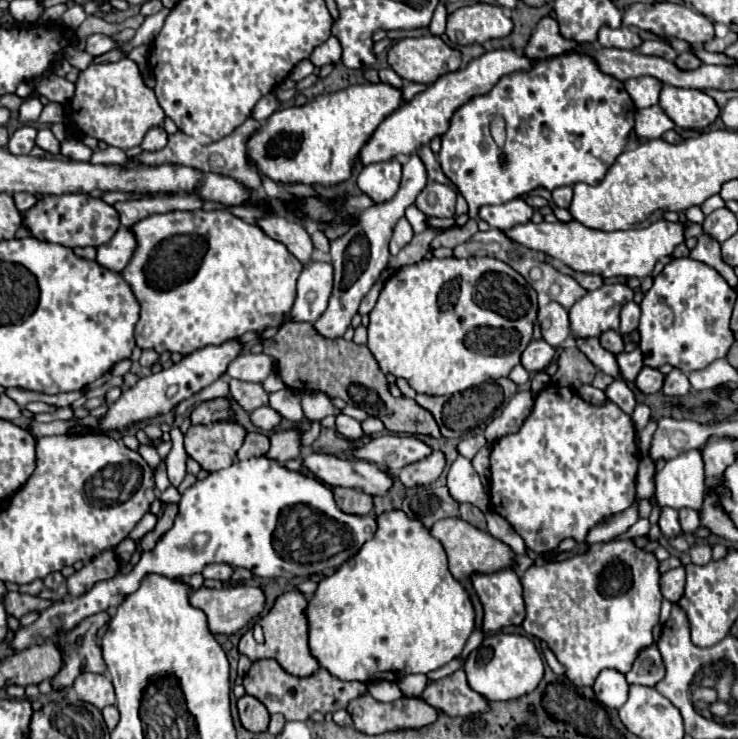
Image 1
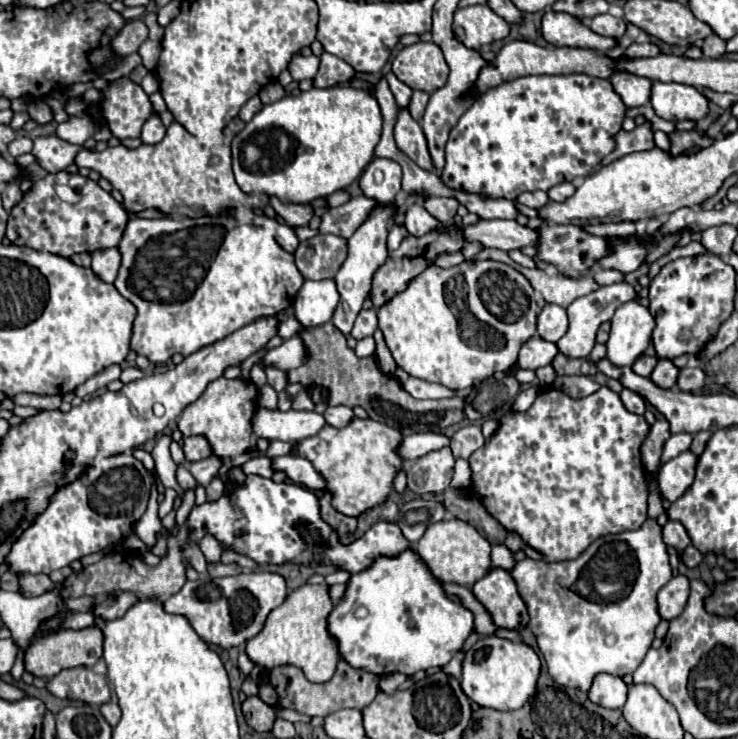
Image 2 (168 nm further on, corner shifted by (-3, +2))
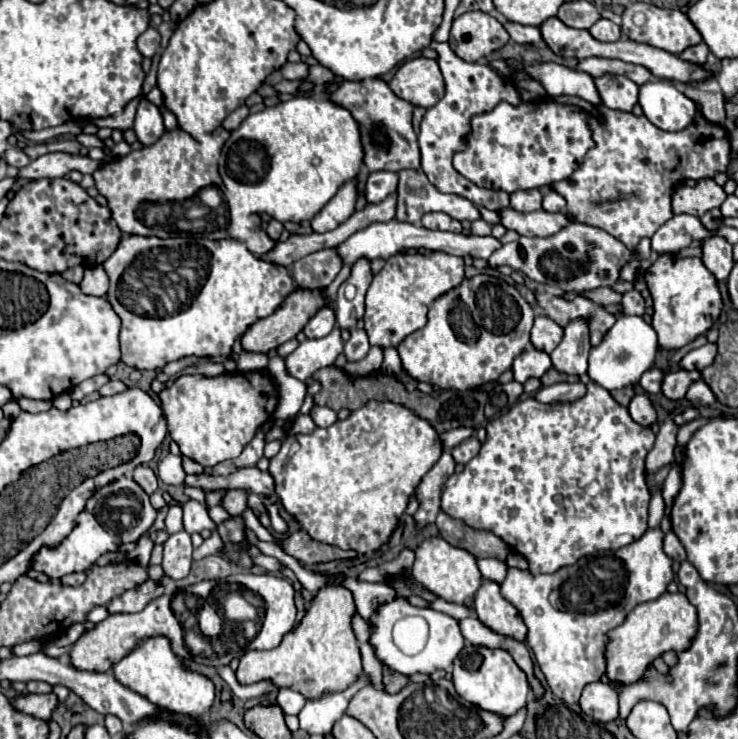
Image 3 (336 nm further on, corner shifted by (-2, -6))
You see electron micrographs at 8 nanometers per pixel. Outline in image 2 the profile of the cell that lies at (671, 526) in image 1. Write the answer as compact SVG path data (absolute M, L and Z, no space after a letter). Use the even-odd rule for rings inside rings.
M668 520L664 526L664 542L666 542L666 546L676 548L678 552L684 550L686 546L690 546L690 538L688 538L686 528L680 522L672 522L672 520Z

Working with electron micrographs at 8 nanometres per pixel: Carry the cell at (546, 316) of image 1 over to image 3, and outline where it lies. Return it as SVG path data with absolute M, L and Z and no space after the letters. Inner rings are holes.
M547 316L535 318L535 324L531 328L531 344L537 350L551 354L557 348L557 344L561 342L561 338L563 338L563 328L555 320L551 320Z

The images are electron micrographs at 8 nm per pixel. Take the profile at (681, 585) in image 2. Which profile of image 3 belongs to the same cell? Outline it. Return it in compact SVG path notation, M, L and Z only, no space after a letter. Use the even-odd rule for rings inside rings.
M665 592L653 602L639 604L627 620L611 632L611 642L607 648L607 676L619 678L625 684L633 682L639 674L643 674L653 658L663 652L679 652L697 632L697 614L695 606L687 600L683 592Z

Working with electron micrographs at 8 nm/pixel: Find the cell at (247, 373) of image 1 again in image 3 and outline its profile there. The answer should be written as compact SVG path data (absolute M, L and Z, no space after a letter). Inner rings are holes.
M339 326L333 328L333 332L319 340L305 340L297 346L295 352L291 352L285 358L287 374L297 380L311 378L317 370L329 366L335 362L335 358L343 352L341 342L341 330Z

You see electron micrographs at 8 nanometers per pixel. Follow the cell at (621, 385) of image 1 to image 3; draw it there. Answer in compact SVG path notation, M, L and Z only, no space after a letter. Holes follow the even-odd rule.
M633 396L627 410L629 410L631 418L641 426L651 426L657 420L657 412L651 406L647 396Z

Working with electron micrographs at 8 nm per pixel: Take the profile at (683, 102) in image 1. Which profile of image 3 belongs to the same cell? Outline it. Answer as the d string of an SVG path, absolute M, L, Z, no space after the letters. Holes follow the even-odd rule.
M665 80L643 84L639 90L639 104L651 124L673 132L687 128L699 112L691 98Z

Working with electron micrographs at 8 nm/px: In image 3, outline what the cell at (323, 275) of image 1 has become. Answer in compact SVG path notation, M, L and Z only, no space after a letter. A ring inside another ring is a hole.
M323 306L317 310L317 314L305 324L303 332L307 338L323 338L327 336L335 326L335 310L331 306Z

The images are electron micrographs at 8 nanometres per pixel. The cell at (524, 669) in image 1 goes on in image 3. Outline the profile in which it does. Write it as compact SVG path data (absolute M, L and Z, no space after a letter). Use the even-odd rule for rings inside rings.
M467 644L453 664L453 684L461 698L479 706L481 710L499 714L501 718L513 716L527 704L529 682L519 664L511 658L505 650L491 650L485 646L471 646Z

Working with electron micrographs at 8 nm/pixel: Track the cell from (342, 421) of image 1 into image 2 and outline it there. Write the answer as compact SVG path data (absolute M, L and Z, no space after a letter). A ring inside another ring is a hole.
M328 406L324 412L324 418L330 426L340 428L340 426L346 426L354 418L354 412L348 406Z

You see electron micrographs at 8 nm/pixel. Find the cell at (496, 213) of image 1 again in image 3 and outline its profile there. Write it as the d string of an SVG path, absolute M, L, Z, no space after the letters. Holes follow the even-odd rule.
M401 170L399 172L399 188L397 188L397 220L409 222L409 224L419 224L423 214L427 212L445 212L453 216L455 220L479 220L481 212L473 202L467 202L467 198L459 198L459 194L443 194L427 182L427 176L421 170Z

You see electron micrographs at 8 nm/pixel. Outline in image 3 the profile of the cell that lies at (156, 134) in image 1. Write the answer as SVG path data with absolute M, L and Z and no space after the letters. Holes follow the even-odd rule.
M145 98L139 100L139 108L137 108L133 130L137 134L137 140L143 146L155 144L163 136L163 132L165 132L159 108L155 104L151 104L149 100L145 100Z

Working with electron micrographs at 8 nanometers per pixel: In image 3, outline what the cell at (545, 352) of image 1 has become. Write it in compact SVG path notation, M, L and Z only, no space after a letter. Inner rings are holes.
M527 346L513 362L513 376L517 382L527 382L529 378L541 378L551 368L551 358L545 352Z

